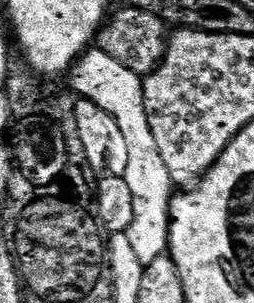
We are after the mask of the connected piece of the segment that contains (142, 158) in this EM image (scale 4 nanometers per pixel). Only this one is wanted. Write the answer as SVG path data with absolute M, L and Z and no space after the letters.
M98 49L85 51L72 64L71 75L71 90L81 99L94 101L98 109L106 109L106 113L110 113L110 117L118 121L118 129L122 129L122 137L126 140L126 150L130 156L124 180L126 185L130 185L130 194L134 196L134 221L130 221L130 229L126 233L138 261L144 268L148 267L150 261L158 261L158 257L162 257L168 250L174 184L170 169L166 169L166 164L162 161L162 153L158 153L154 133L150 133L144 100L144 80L138 73L134 73L134 69L126 69L122 61L114 61L110 53L102 53Z

